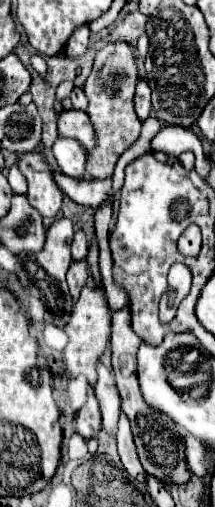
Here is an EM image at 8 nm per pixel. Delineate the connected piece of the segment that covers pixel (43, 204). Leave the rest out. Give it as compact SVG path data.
M28 153L20 159L18 167L28 179L26 197L30 199L30 205L38 209L42 217L56 217L62 207L64 193L56 187L52 179L52 169L44 159L44 155Z

